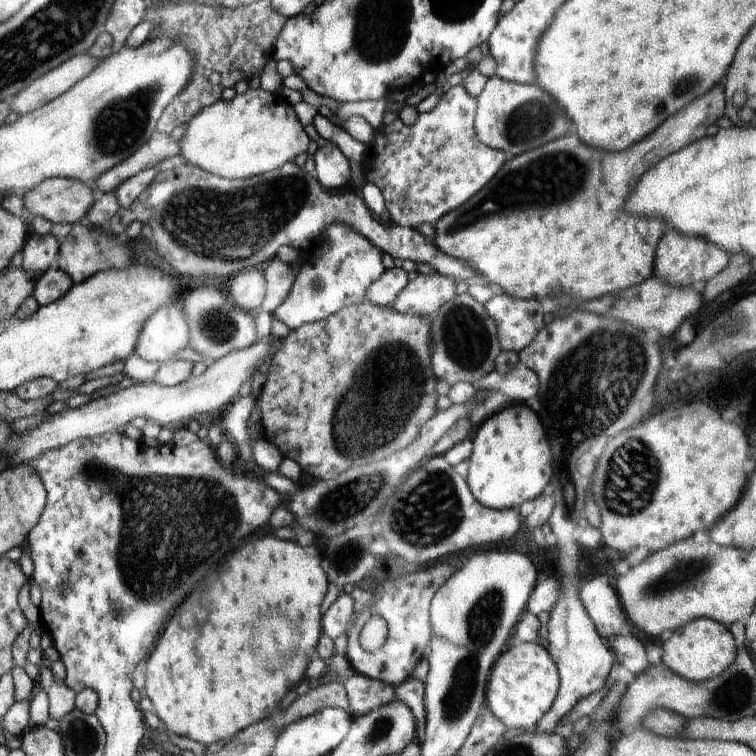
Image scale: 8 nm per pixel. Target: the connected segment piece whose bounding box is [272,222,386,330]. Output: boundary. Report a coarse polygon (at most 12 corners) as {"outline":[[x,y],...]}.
{"outline":[[333,222],[272,314],[296,330],[367,302],[384,252]]}

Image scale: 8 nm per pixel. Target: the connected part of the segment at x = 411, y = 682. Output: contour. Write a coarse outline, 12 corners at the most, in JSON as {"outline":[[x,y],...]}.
{"outline":[[414,677],[394,687],[410,707],[416,740],[425,740],[424,682]]}

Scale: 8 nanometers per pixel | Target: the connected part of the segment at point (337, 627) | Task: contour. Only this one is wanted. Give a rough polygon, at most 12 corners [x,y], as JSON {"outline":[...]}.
{"outline":[[344,592],[323,614],[322,632],[346,633],[354,600]]}

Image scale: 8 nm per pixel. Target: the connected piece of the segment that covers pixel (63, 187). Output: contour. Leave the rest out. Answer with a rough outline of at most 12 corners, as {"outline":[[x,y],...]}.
{"outline":[[46,179],[20,195],[31,215],[81,221],[96,200],[93,185]]}

